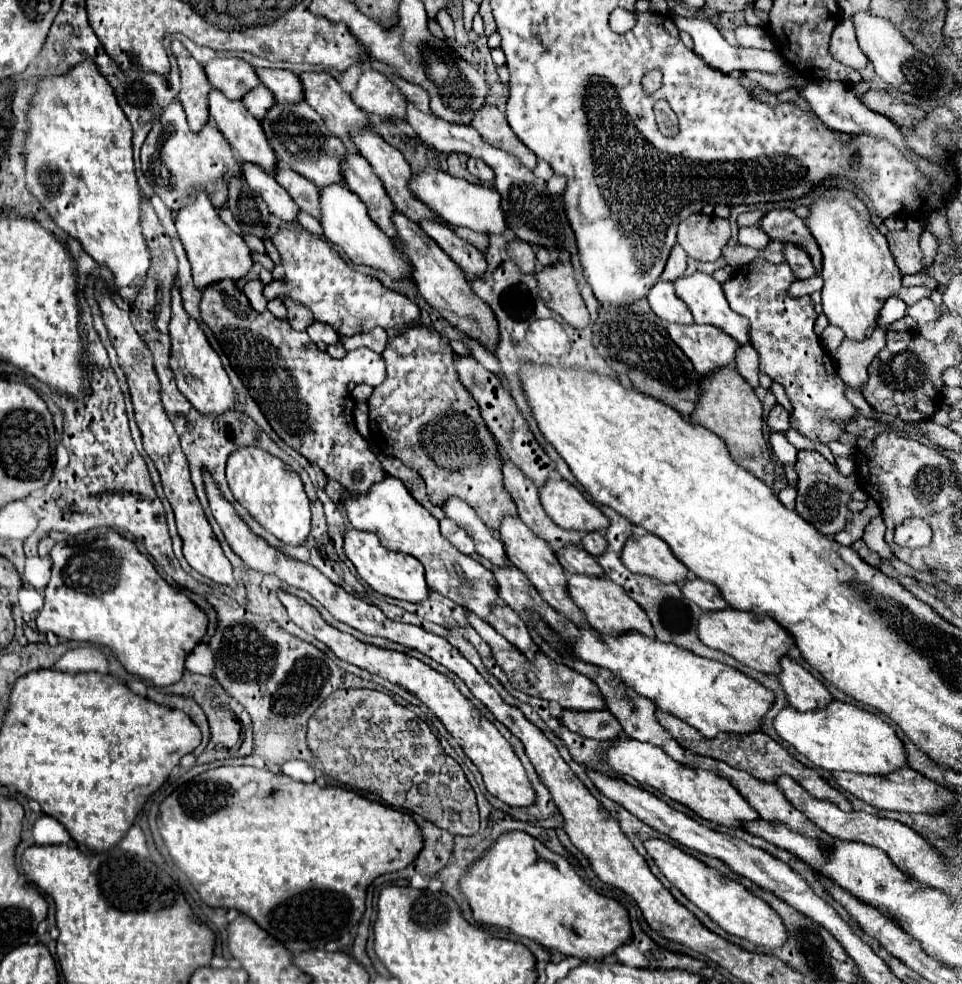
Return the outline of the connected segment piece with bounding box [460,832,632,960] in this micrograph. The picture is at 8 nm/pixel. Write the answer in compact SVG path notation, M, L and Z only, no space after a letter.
M526 832L502 834L468 870L460 888L474 910L474 920L530 938L566 956L606 958L632 938L626 908L586 886L566 858L550 852Z

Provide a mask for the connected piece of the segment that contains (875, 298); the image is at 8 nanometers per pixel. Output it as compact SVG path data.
M828 188L820 198L810 204L810 214L806 222L824 254L824 314L828 316L830 324L842 328L848 338L866 338L866 330L870 330L870 326L874 324L888 296L898 294L907 306L930 296L932 290L924 286L902 286L902 275L894 264L886 236L880 234L880 230L872 224L866 204L854 192Z

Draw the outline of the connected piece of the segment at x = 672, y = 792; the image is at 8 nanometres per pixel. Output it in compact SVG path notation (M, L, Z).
M620 738L620 740L614 740L614 744L610 744L608 750L604 750L604 758L618 774L628 774L636 782L652 786L654 790L662 792L670 800L684 804L686 808L690 808L694 814L698 814L704 820L710 820L728 828L732 826L744 828L742 826L744 822L760 818L760 814L740 796L736 788L732 788L732 784L726 778L716 776L710 770L686 768L670 760L670 756L666 756L660 748L654 748L650 744L638 744L636 740Z

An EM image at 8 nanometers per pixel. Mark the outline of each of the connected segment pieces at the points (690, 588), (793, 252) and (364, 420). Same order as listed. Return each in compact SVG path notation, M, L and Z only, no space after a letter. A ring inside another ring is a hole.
M692 578L692 580L686 580L684 586L682 586L682 592L688 600L696 602L700 608L704 608L706 612L718 612L718 610L724 610L724 608L730 608L726 604L726 600L720 596L720 590L710 584L710 582L704 582L700 578Z
M784 244L784 258L788 260L792 272L804 280L804 278L810 278L816 274L812 262L810 262L810 256L796 244Z
M356 402L353 414L358 432L363 438L368 439L370 437L370 426L367 403Z

